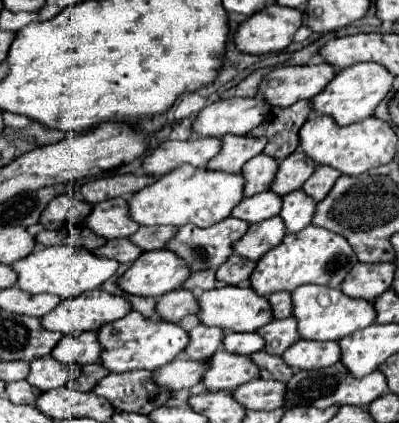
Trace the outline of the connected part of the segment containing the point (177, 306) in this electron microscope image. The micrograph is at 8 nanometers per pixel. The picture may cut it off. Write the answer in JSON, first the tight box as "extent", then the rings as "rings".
{"extent":[156,287,198,323],"rings":[[[182,287],[158,297],[158,303],[156,303],[156,313],[164,321],[172,321],[172,323],[178,323],[182,317],[196,311],[198,311],[198,303],[194,293]]]}

